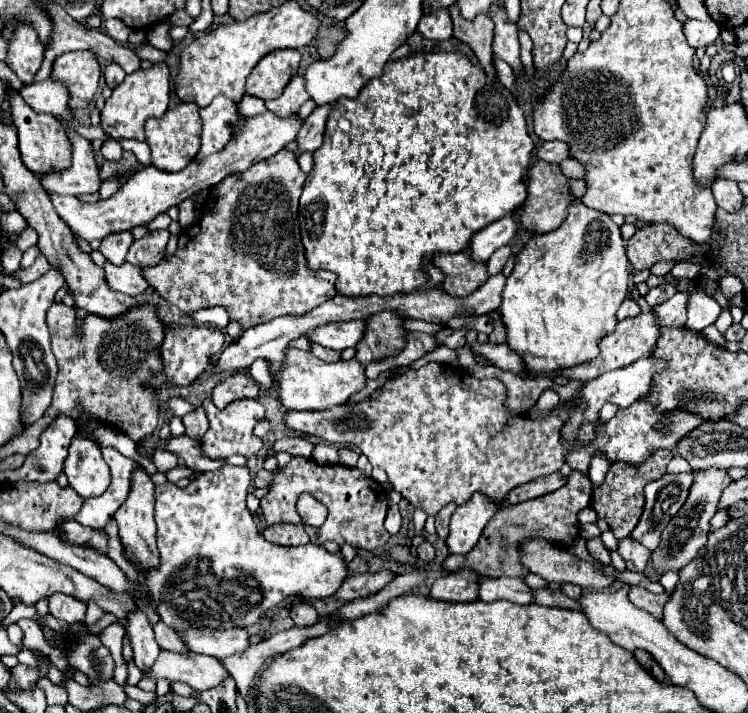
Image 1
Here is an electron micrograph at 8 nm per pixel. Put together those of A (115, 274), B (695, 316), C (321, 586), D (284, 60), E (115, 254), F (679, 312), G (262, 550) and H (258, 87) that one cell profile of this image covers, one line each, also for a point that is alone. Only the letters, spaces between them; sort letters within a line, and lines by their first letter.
A
B
C G
D H
E
F

